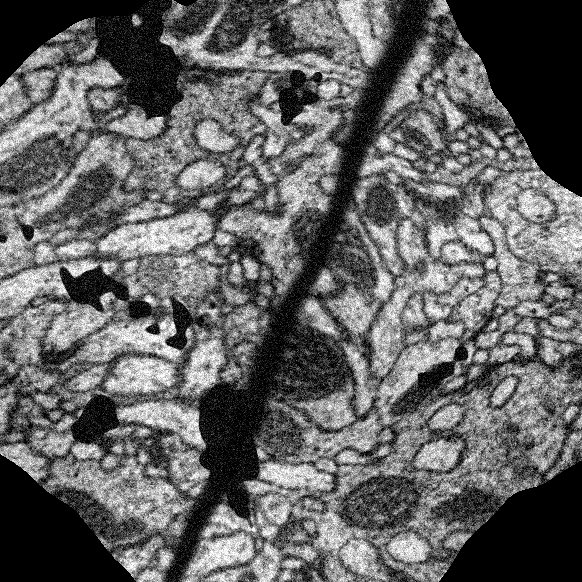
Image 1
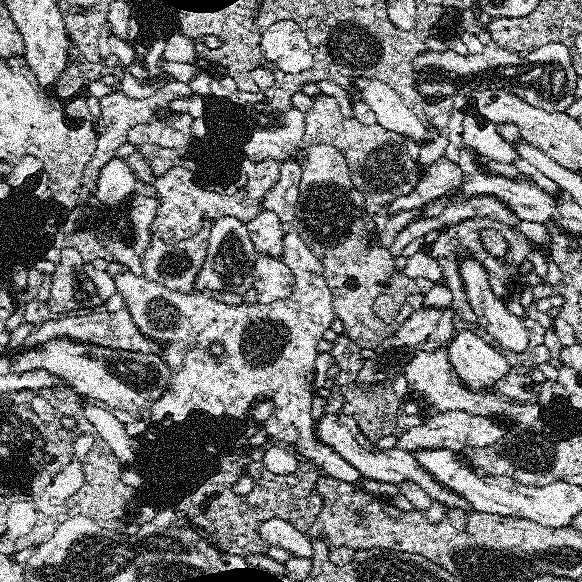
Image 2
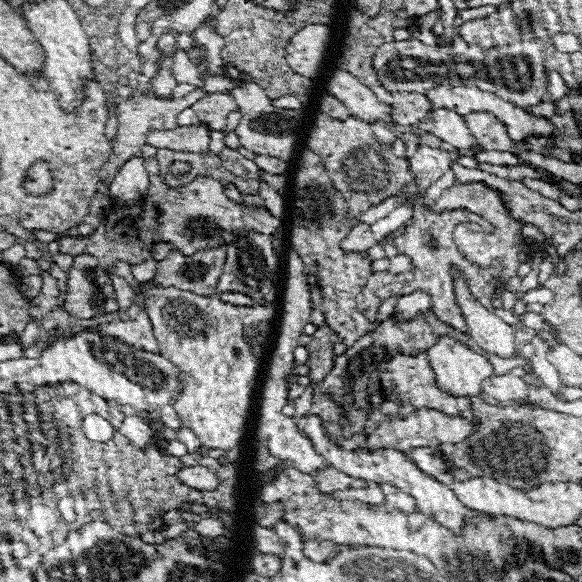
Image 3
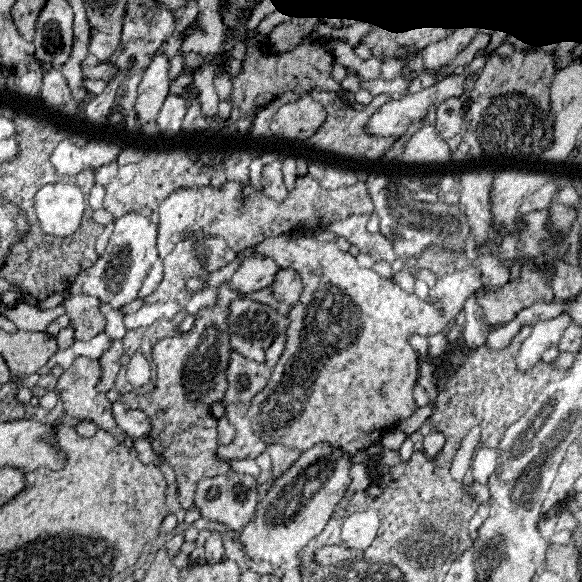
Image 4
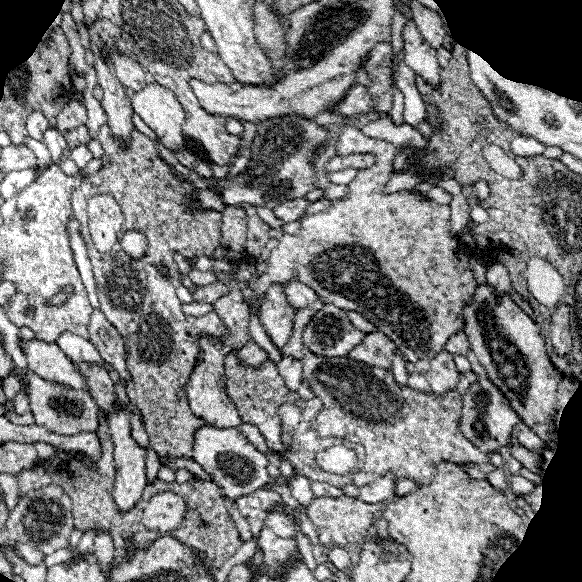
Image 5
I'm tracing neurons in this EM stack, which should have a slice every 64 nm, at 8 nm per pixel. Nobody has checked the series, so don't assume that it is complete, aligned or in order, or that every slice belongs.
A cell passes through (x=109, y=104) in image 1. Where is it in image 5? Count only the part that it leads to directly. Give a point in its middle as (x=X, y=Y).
(x=432, y=28)

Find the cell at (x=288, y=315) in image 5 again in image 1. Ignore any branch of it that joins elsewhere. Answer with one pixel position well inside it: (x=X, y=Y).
(x=354, y=311)

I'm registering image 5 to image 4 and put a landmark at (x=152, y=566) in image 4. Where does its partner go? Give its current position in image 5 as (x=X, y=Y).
(x=530, y=508)

